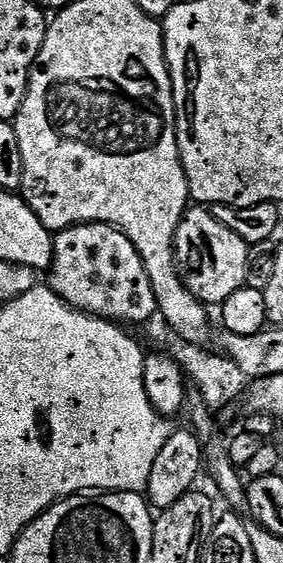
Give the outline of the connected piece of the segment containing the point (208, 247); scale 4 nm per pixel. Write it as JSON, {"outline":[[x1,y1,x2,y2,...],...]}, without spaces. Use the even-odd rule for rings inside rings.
{"outline":[[194,207,183,217,175,238,174,247,178,255,179,266,184,270,186,286,207,307,221,306,223,301,246,285,248,255,250,250,224,223,215,219,213,212,206,207]]}

